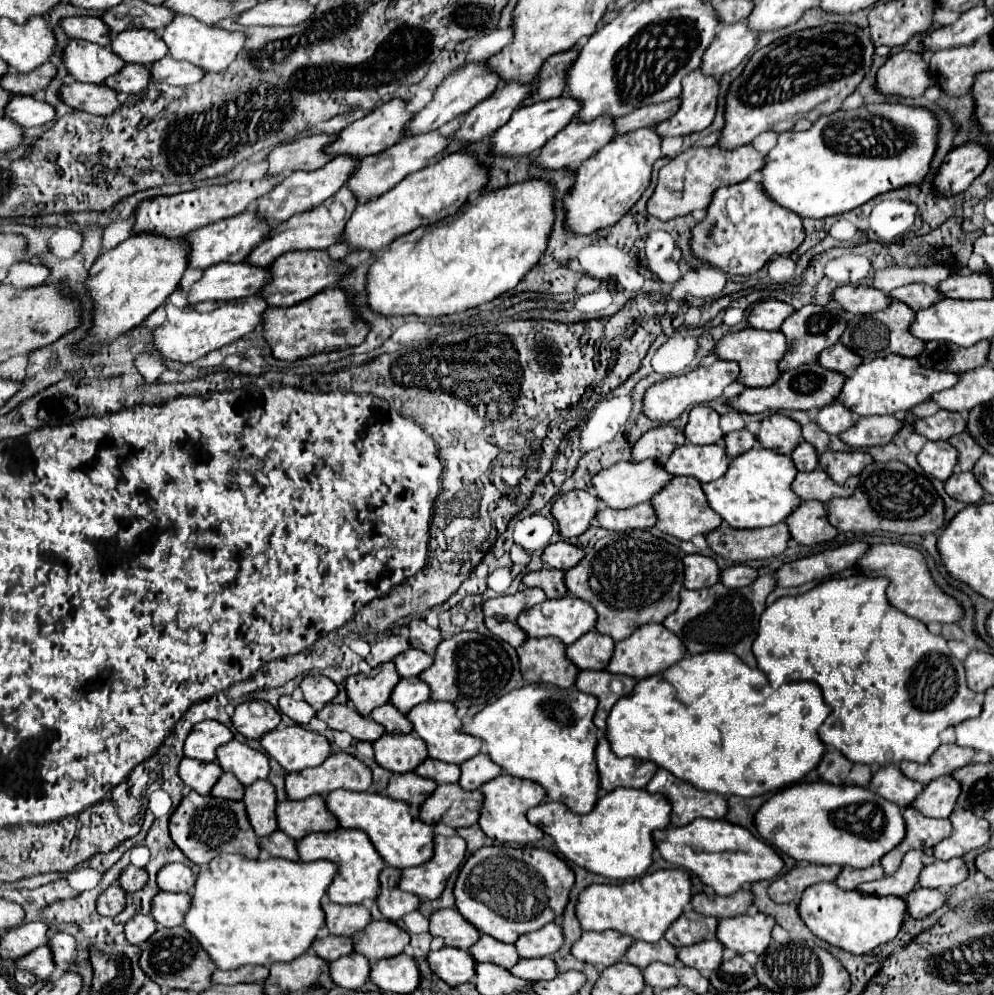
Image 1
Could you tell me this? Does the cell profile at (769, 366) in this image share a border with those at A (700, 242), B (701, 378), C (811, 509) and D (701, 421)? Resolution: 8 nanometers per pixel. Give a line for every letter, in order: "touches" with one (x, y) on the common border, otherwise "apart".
A: apart
B: touches (735, 364)
C: apart
D: apart

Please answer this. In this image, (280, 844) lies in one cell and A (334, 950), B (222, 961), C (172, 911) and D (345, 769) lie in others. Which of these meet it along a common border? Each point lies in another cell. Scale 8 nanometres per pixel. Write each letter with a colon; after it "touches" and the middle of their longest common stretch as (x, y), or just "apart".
A: apart
B: touches (284, 858)
C: apart
D: apart

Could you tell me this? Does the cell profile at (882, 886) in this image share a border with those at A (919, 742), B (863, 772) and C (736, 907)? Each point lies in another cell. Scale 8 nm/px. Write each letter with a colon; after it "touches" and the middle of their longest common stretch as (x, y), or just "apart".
A: apart
B: apart
C: apart

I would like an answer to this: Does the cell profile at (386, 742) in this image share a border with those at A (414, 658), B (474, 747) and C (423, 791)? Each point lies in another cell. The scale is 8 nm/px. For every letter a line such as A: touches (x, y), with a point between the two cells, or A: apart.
A: apart
B: touches (422, 741)
C: touches (402, 773)

